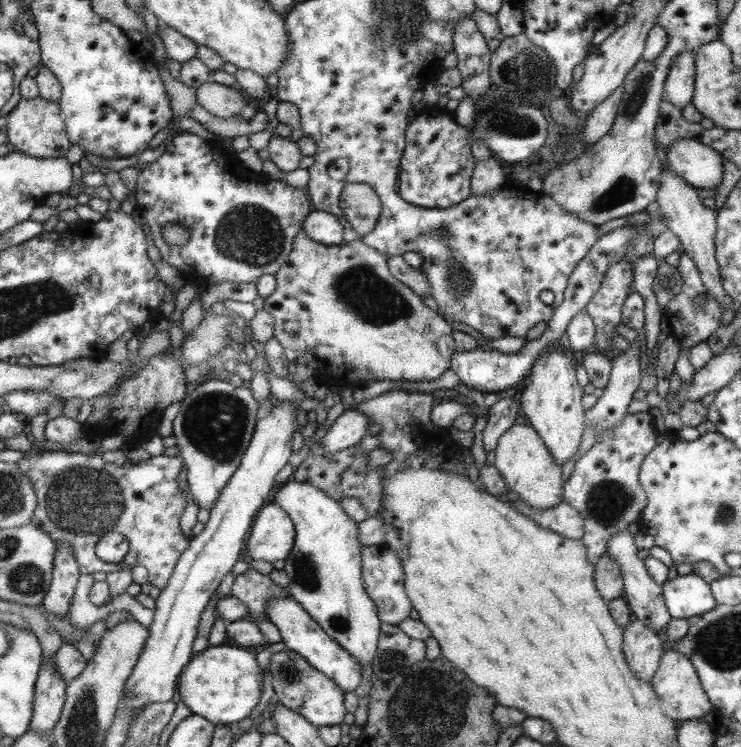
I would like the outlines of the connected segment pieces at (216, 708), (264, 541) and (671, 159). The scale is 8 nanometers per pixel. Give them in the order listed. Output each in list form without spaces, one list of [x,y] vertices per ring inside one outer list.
[[[226,643],[195,653],[182,670],[178,684],[176,701],[181,701],[192,714],[201,716],[213,726],[232,725],[243,720],[259,700],[259,672],[253,656],[243,647]]]
[[[267,503],[258,512],[250,537],[246,542],[246,554],[251,560],[275,562],[285,560],[294,548],[294,523],[277,503]]]
[[[695,139],[673,141],[665,152],[669,168],[695,188],[715,189],[721,183],[723,165],[719,151]]]

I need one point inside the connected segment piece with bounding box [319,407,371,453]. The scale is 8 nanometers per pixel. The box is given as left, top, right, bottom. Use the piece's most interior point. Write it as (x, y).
(348, 428)

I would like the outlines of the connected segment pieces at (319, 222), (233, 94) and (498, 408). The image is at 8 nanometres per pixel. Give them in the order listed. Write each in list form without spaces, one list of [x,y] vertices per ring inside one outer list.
[[[311,211],[303,220],[301,229],[315,243],[321,243],[323,246],[343,245],[343,226],[340,220],[327,211]]]
[[[208,80],[195,89],[196,104],[217,118],[231,118],[247,104],[239,91]]]
[[[505,397],[494,402],[487,412],[487,422],[482,431],[482,447],[486,452],[494,451],[501,432],[513,426],[519,414],[518,404]]]

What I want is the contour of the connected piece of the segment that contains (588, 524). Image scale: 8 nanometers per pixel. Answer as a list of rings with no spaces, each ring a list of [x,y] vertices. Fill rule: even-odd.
[[[647,412],[629,413],[610,431],[604,432],[591,448],[579,457],[573,470],[563,485],[563,500],[582,518],[583,530],[581,541],[586,545],[587,559],[591,565],[606,554],[610,538],[616,533],[626,530],[631,523],[639,521],[642,509],[646,506],[646,492],[642,490],[638,474],[643,459],[657,446],[655,432],[647,432],[649,416]]]

